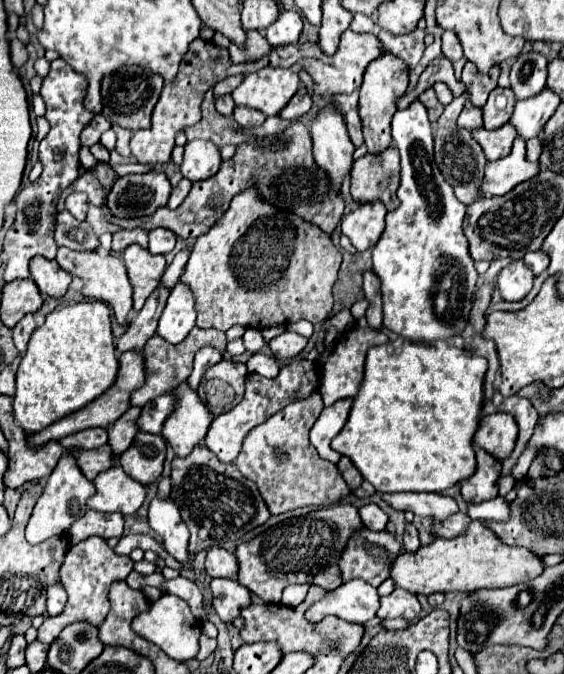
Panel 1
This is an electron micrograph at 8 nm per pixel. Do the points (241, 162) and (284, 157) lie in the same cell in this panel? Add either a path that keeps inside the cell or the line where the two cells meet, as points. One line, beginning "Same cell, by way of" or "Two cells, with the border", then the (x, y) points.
Same cell, by way of (262, 155)

